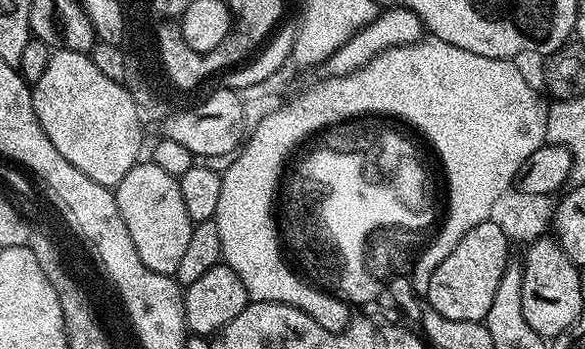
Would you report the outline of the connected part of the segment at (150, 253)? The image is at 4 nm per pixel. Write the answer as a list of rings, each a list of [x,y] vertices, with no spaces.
[[[138,163],[123,175],[115,192],[119,215],[123,215],[123,223],[127,223],[127,232],[131,235],[131,243],[135,243],[135,251],[139,251],[139,259],[143,259],[151,271],[176,274],[195,224],[187,215],[178,178],[167,175],[167,171],[151,163]]]

